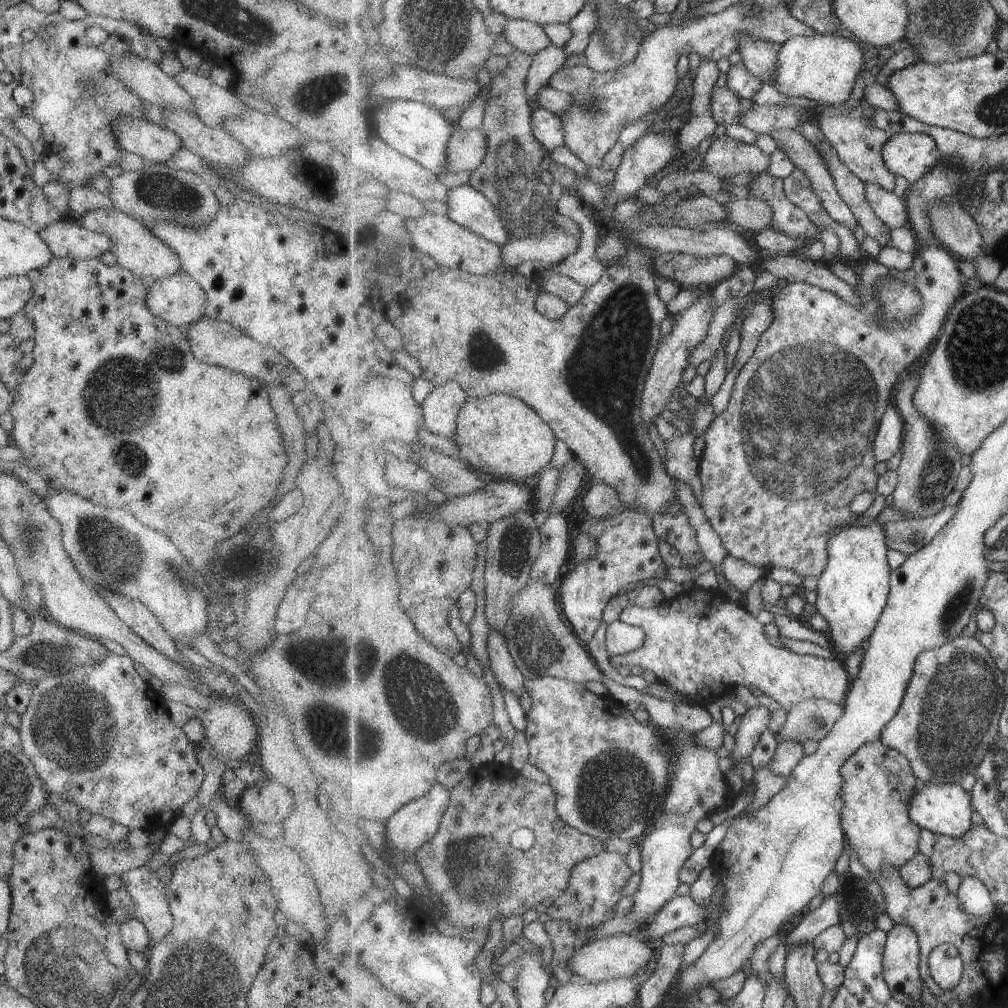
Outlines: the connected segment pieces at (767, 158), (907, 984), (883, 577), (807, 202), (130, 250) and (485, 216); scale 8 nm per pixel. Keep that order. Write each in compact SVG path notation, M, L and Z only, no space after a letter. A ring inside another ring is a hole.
M721 135L707 151L701 172L711 172L723 181L739 172L766 172L771 166L771 155L763 152L755 143L745 144L731 136Z
M894 924L889 930L883 963L884 977L895 1000L912 1007L917 1000L922 1002L919 937L911 926Z
M857 518L855 522L849 522L847 526L839 526L838 529L834 532L834 536L831 537L830 540L830 561L827 564L827 568L825 572L821 574L820 578L817 582L817 590L819 592L818 599L816 602L817 611L829 621L829 626L831 626L831 633L829 634L830 639L833 641L833 646L835 646L835 655L838 658L844 658L848 656L851 652L857 651L858 649L862 648L862 644L865 641L868 641L871 636L873 636L875 627L878 625L879 617L883 614L883 609L887 606L887 601L890 597L890 590L891 590L891 575L892 570L889 568L889 558L887 558L887 554L889 554L890 546L887 546L887 533L885 530L885 523L881 522L881 520L873 520L873 522L869 522L869 526L863 526L861 524L863 522L863 518Z
M796 168L786 179L784 179L784 188L787 198L790 198L797 206L806 210L809 214L823 212L823 204L819 194L813 188L811 178L801 170Z
M113 206L85 212L79 219L79 224L85 230L107 236L111 240L109 252L115 256L116 264L122 269L132 272L139 280L161 280L180 270L179 258L171 248L167 248L159 238L155 238L147 228L143 228L139 221L123 214Z
M470 183L450 188L447 204L447 216L457 224L469 227L469 230L502 247L511 241L511 234L503 224L503 218L495 212L495 206Z

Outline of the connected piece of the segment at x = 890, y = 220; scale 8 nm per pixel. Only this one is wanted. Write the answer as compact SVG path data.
M866 184L866 191L873 210L888 227L893 229L904 226L910 229L906 196L899 197L877 184Z

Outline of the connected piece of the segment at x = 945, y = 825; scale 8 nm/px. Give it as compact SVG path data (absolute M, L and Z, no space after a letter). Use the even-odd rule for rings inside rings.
M920 783L918 793L911 802L910 816L923 829L931 830L935 834L963 838L967 830L973 828L974 803L971 802L970 792L960 784L924 784Z

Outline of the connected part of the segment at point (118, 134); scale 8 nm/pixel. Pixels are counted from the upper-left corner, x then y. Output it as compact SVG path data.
M116 117L111 134L124 151L140 156L147 163L165 162L182 147L173 132L143 118Z

